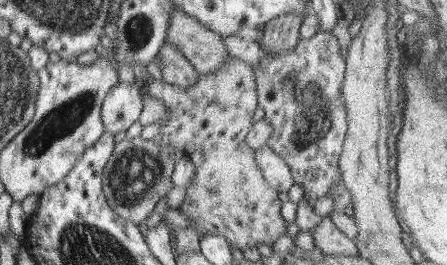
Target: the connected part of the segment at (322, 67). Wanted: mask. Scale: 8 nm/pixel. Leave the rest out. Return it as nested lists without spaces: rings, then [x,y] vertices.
[[[318,30],[311,37],[302,38],[297,47],[288,53],[263,53],[257,66],[253,67],[257,89],[257,105],[265,113],[266,119],[274,131],[267,140],[272,148],[288,165],[295,183],[300,185],[306,198],[297,207],[295,222],[301,231],[314,231],[321,222],[321,216],[314,211],[318,198],[326,196],[333,185],[342,180],[339,159],[343,150],[343,141],[347,132],[347,113],[341,104],[341,85],[345,78],[345,61],[338,39],[331,32]]]

